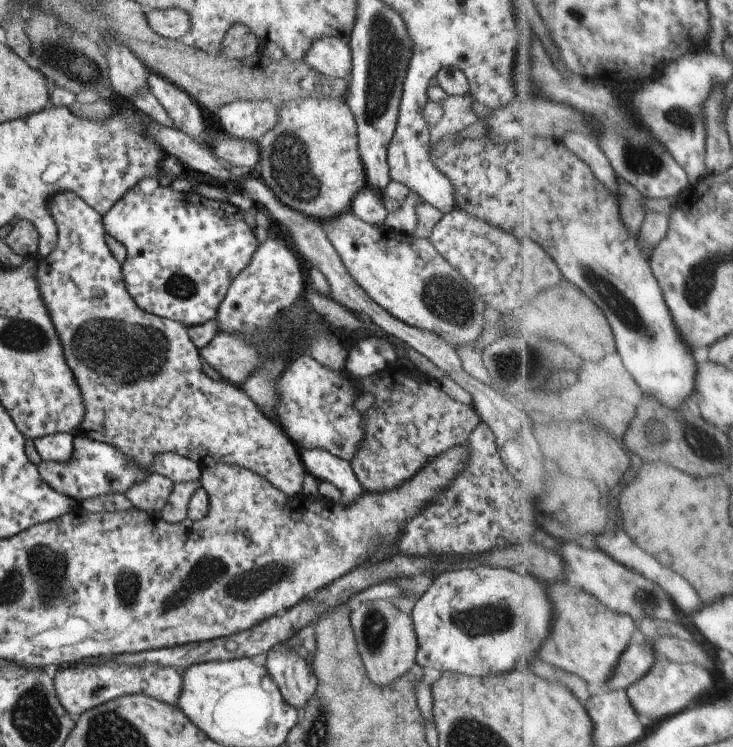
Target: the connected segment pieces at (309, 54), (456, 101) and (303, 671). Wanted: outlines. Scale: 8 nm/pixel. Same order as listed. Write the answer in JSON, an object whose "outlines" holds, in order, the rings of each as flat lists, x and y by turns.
{"outlines":[[[326,35,317,38,303,56,303,62,326,77,346,79,351,72,351,50,347,39]],[[470,94,449,97,442,101,443,117,440,122,431,125,429,138,429,156,431,148,439,143,444,137,452,136,462,132,478,120,478,116,472,110,472,98]],[[282,643,267,652,266,666,288,704,297,712,307,705,317,687,313,667,300,654,300,645]]]}

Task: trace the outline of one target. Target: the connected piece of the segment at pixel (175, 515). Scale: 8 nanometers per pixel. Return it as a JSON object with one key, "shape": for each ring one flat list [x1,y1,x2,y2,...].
{"shape":[[200,480,173,483,172,492,164,508,159,512,162,515,162,520,168,521,169,523,177,523,186,519,188,517,187,510,190,499,200,487]]}

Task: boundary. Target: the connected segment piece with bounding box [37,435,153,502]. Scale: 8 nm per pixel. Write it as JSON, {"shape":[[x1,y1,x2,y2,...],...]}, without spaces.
{"shape":[[75,435,73,442,73,457,66,462,52,462,52,461,40,461,37,464,38,472,44,482,47,482,54,490,65,494,67,497,74,499,76,502,89,499,95,496,102,496,111,492,119,492,125,494,125,490,133,485,136,481,140,482,144,477,147,477,153,470,146,471,137,467,131,462,131,458,125,458,125,456,117,451,113,446,91,441,88,437,81,435]]}

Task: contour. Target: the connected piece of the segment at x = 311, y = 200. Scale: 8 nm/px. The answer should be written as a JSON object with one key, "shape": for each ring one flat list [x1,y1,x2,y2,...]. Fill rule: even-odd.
{"shape":[[300,96,282,103,280,108,279,121,257,141,261,156,259,176,282,204,311,219,326,222,350,211,353,198,366,186,367,178,358,148,355,116,347,102,342,97]]}

